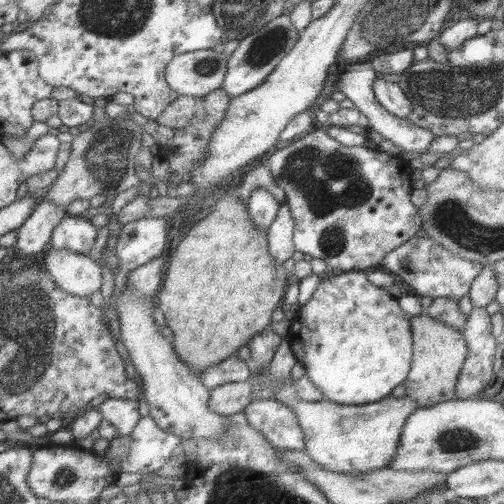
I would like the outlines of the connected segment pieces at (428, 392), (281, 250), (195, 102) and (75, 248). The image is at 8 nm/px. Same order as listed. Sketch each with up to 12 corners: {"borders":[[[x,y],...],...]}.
{"borders":[[[412,317],[405,380],[418,408],[454,399],[463,331]],[[282,203],[267,230],[268,251],[283,264],[295,253],[295,221]],[[178,95],[156,121],[179,129],[204,112],[203,98]],[[65,216],[50,248],[89,255],[98,228]]]}

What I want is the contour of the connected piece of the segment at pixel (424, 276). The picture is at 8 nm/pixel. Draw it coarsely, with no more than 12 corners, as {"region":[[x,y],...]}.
{"region":[[416,235],[378,265],[418,296],[461,300],[485,264]]}

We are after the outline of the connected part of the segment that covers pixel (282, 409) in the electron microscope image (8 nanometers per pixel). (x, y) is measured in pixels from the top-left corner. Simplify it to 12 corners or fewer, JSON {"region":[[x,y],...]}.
{"region":[[272,398],[252,400],[248,423],[275,448],[305,452],[296,413]]}

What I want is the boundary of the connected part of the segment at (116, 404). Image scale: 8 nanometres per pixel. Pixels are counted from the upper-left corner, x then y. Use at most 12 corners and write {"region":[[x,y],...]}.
{"region":[[109,398],[98,412],[129,436],[145,411],[137,399]]}

